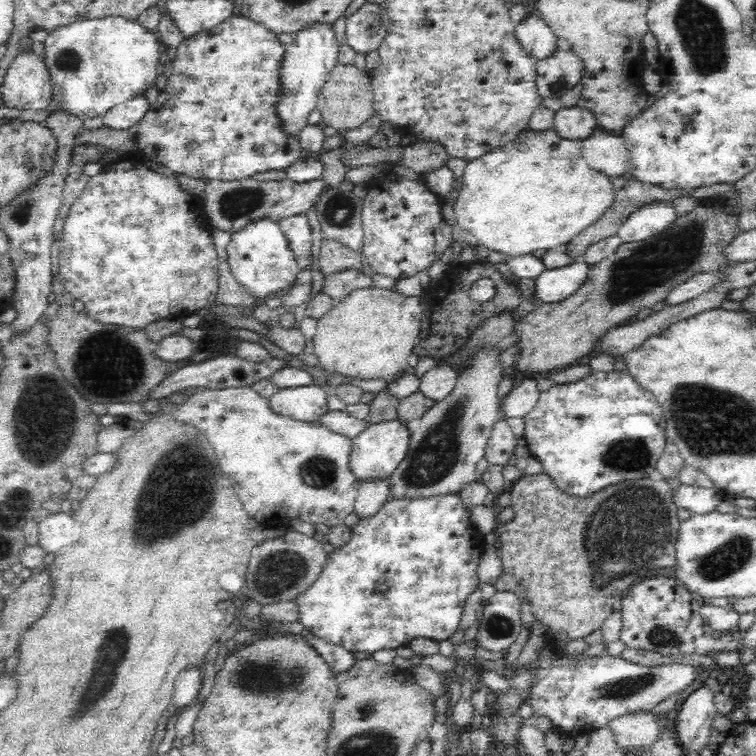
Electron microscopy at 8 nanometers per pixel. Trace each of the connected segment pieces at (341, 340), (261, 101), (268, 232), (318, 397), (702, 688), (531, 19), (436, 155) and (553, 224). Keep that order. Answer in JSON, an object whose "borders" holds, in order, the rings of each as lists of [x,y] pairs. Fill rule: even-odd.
{"borders":[[[[358,288],[348,294],[344,300],[336,302],[334,308],[318,320],[318,332],[314,336],[314,350],[318,356],[318,364],[334,374],[352,376],[358,380],[386,380],[392,374],[398,374],[408,366],[408,356],[418,348],[422,334],[422,312],[424,298],[404,296],[396,290],[380,290],[380,288]]],[[[232,16],[222,24],[184,38],[174,58],[174,72],[166,88],[152,104],[148,114],[128,128],[130,142],[142,150],[152,162],[158,162],[192,180],[210,178],[220,182],[244,180],[258,172],[288,170],[302,160],[300,130],[290,132],[280,116],[280,102],[284,102],[284,60],[288,48],[282,46],[278,34],[246,16]]],[[[270,220],[252,222],[250,226],[232,234],[226,246],[226,264],[232,274],[232,280],[236,282],[236,288],[244,296],[262,304],[264,298],[274,296],[270,300],[278,300],[278,306],[284,306],[284,298],[288,298],[288,294],[294,288],[296,274],[302,272],[302,266],[284,230],[278,226],[278,222],[270,222]]],[[[316,384],[284,388],[268,398],[268,406],[274,414],[282,418],[312,424],[318,420],[318,416],[322,416],[328,410],[326,398],[330,394],[332,392],[328,392],[324,386]]],[[[698,684],[694,694],[684,702],[680,714],[672,716],[672,722],[676,724],[676,736],[682,742],[684,752],[702,752],[708,748],[712,722],[716,718],[716,696],[706,688],[706,684]]],[[[526,16],[518,24],[514,24],[514,34],[518,44],[532,60],[544,60],[554,54],[558,36],[550,30],[550,26],[540,16]]],[[[414,140],[410,146],[404,148],[404,158],[398,164],[404,164],[406,168],[412,168],[418,174],[430,174],[432,170],[446,166],[446,162],[452,156],[448,154],[444,144],[436,144],[436,142],[420,142]]],[[[526,128],[514,142],[468,162],[464,176],[460,178],[458,202],[452,206],[458,226],[474,234],[480,240],[480,246],[508,254],[510,258],[530,256],[536,250],[560,250],[560,246],[568,244],[578,232],[596,222],[616,196],[610,182],[612,178],[592,170],[584,160],[582,146],[582,142],[562,138],[554,128],[546,132]]]]}

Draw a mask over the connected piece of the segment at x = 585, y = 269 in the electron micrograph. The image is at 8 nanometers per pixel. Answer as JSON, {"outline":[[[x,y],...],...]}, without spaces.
{"outline":[[[574,260],[572,264],[558,270],[546,270],[536,280],[536,296],[544,304],[562,302],[584,286],[588,274],[590,274],[590,264],[586,264],[584,260]]]}

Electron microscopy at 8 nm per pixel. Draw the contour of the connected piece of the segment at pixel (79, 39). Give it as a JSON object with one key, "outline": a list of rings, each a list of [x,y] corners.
{"outline":[[[106,16],[54,28],[52,32],[48,32],[48,38],[44,40],[44,66],[52,82],[52,94],[44,108],[48,120],[56,118],[56,114],[64,114],[66,118],[76,118],[84,124],[86,120],[106,116],[110,110],[116,110],[116,106],[136,96],[144,96],[152,86],[156,86],[160,58],[162,52],[158,32],[146,28],[138,18]]]}

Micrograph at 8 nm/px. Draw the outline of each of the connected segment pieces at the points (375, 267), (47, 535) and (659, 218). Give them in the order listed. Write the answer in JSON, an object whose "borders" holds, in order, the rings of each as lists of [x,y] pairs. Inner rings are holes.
{"borders":[[[[388,178],[384,186],[368,190],[362,200],[362,256],[364,264],[372,268],[374,276],[388,276],[396,280],[410,278],[432,266],[436,230],[444,222],[444,198],[440,198],[424,180]]],[[[62,510],[58,512],[50,512],[50,516],[46,516],[40,522],[40,546],[46,554],[60,554],[62,550],[74,546],[78,542],[78,524],[74,522],[74,514],[64,514]]],[[[652,204],[646,206],[638,212],[634,212],[618,230],[618,238],[624,244],[632,244],[632,242],[642,242],[658,232],[662,232],[666,226],[670,226],[670,222],[678,218],[678,214],[674,212],[672,206],[666,204]]]]}

